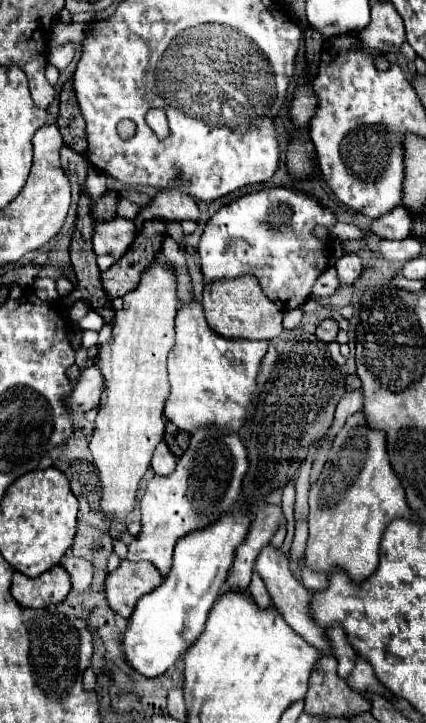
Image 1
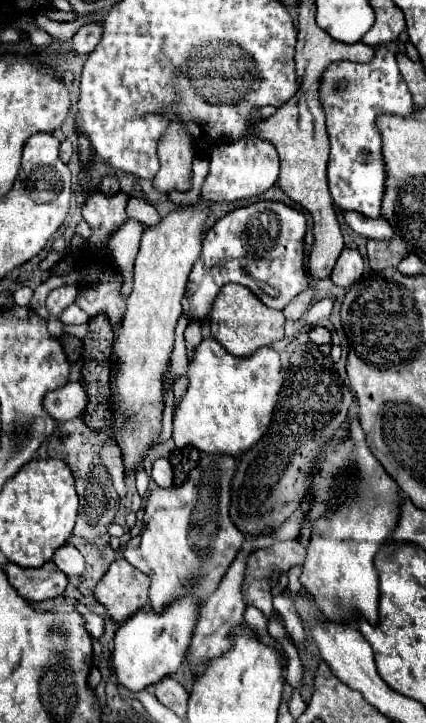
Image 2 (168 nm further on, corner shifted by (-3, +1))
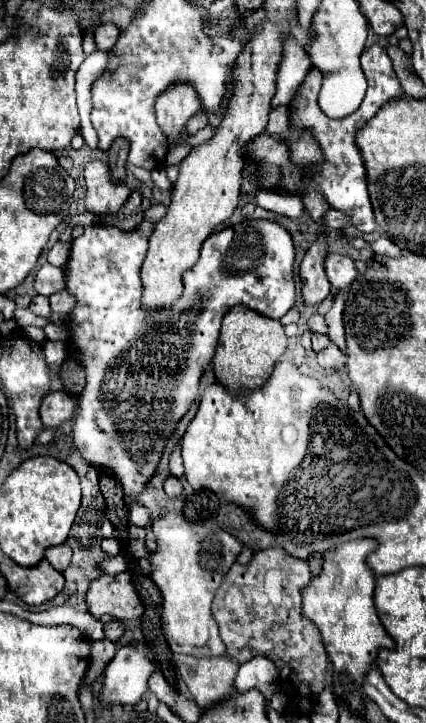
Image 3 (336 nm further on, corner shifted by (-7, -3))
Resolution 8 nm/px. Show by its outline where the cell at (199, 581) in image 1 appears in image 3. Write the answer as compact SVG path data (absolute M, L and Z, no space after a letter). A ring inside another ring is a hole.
M145 644L123 646L117 650L115 658L105 666L105 682L101 688L101 704L137 704L147 690L147 680L155 666L147 660L149 648Z

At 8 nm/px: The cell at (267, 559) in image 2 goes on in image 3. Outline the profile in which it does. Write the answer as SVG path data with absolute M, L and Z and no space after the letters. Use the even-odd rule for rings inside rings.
M267 548L255 552L251 562L241 566L233 564L227 576L223 578L215 600L213 600L213 616L219 624L221 638L227 646L227 654L237 664L243 664L243 652L247 656L265 656L275 662L277 670L289 670L293 678L293 686L297 686L303 698L315 698L325 688L325 668L327 668L327 652L323 642L319 640L317 628L301 618L301 590L311 582L311 572L307 562L295 560L285 554L281 548Z

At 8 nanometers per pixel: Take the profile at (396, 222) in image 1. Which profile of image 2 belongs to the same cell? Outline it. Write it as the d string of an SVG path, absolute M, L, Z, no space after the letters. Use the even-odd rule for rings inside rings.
M345 212L345 220L357 234L361 234L365 238L375 238L375 240L387 238L389 240L395 234L391 224L387 224L387 220L383 220L383 218L367 218L359 212Z

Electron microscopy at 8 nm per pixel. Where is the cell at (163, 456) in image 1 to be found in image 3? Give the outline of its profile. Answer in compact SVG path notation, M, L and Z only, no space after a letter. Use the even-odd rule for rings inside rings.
M169 476L169 478L165 480L165 494L167 494L169 498L177 498L177 496L183 494L183 484L179 482L179 478Z

